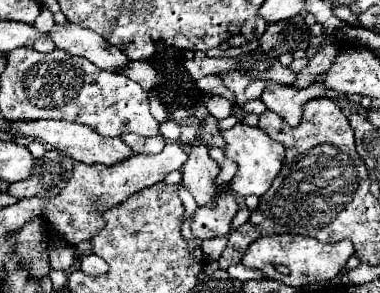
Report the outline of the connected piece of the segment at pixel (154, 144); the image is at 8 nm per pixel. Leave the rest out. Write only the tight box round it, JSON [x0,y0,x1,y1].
[122,133,166,153]

